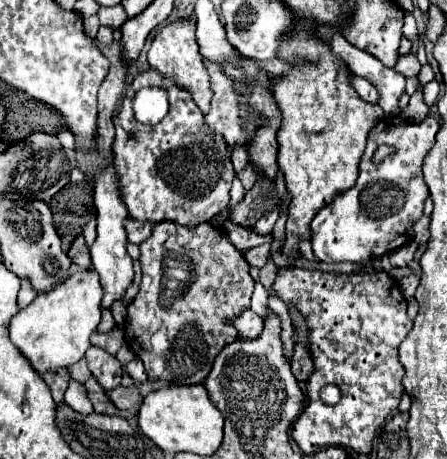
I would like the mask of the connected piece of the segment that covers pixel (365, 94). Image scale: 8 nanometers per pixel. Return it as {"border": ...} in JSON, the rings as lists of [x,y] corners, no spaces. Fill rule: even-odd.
{"border":[[[353,76],[351,80],[353,80],[353,88],[357,90],[357,94],[359,94],[365,102],[377,104],[379,94],[377,94],[377,90],[375,90],[375,86],[373,86],[373,84],[369,84],[365,78],[359,78],[359,76]]]}

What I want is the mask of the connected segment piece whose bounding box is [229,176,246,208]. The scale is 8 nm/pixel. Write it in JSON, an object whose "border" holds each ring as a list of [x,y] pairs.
{"border":[[[236,176],[232,182],[230,190],[229,208],[238,204],[244,198],[245,192],[246,190],[244,189],[241,181]]]}

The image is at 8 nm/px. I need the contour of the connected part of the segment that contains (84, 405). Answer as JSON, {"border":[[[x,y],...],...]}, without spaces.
{"border":[[[71,380],[69,382],[69,388],[65,392],[65,404],[69,404],[69,408],[73,408],[79,414],[91,414],[93,412],[93,406],[89,402],[87,390],[81,388],[81,386],[83,384],[77,382],[77,380]]]}

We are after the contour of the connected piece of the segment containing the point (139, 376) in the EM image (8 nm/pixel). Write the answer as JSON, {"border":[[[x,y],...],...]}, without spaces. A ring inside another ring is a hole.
{"border":[[[133,358],[133,360],[125,366],[125,372],[127,372],[127,376],[131,376],[137,384],[141,384],[141,382],[145,382],[145,380],[147,380],[145,368],[143,368],[141,360],[137,360],[137,358]]]}

